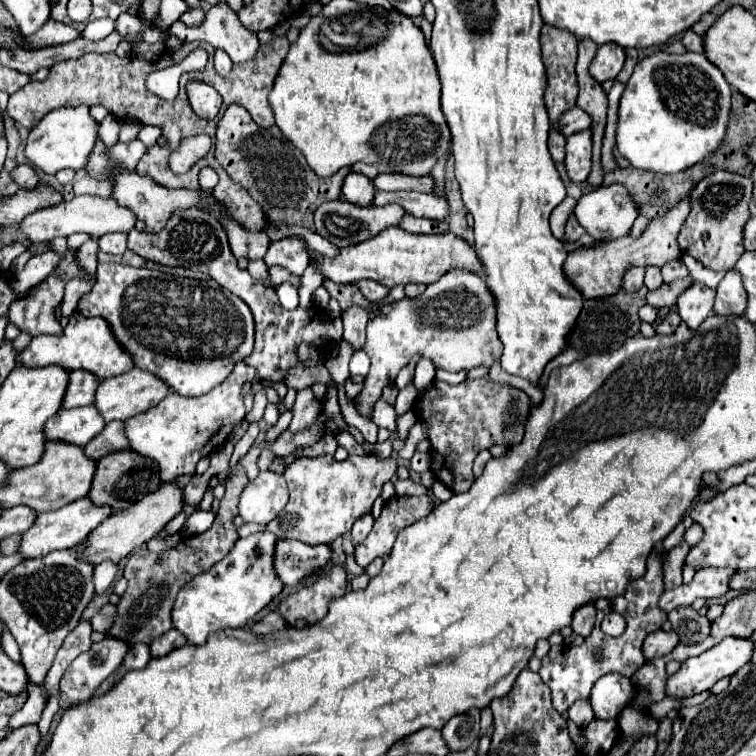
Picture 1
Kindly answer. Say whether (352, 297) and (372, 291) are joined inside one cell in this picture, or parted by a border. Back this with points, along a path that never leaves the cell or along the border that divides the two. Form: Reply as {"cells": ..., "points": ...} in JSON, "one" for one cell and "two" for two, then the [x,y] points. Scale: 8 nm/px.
{"cells":"two","points":[[355,284],[357,285],[357,287],[359,287],[359,291],[364,295],[364,298],[371,302],[372,307]]}

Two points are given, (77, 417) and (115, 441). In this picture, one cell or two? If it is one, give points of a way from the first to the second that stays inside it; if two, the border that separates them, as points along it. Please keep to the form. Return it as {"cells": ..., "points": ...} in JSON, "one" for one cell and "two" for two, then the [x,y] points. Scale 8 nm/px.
{"cells":"two","points":[[83,447],[92,438],[100,434],[107,423]]}

